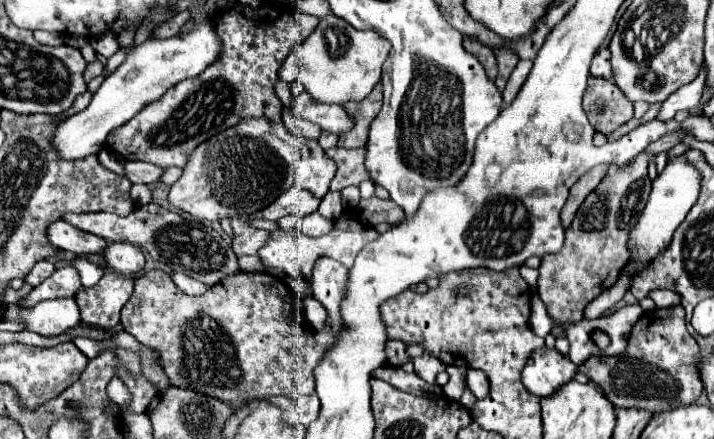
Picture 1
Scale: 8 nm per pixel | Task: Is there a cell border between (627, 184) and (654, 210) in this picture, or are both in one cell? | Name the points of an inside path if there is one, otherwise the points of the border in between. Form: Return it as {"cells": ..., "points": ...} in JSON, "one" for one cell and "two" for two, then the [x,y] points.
{"cells":"two","points":[[623,273],[629,258],[628,236],[630,230],[638,223],[642,210],[648,201],[651,192],[651,182]]}

